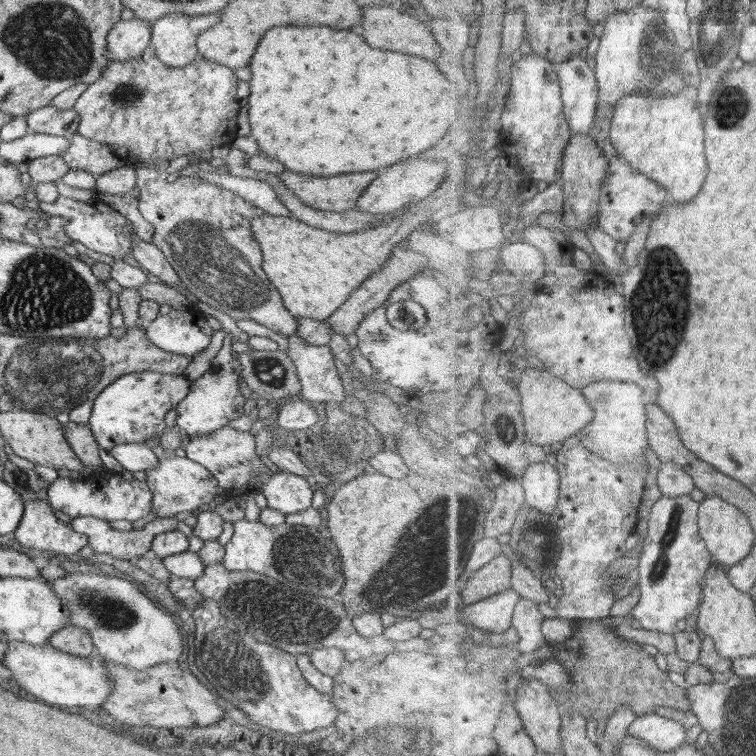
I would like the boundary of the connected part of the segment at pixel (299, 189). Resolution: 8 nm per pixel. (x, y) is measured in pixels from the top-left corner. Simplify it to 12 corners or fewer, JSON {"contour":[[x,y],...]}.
{"contour":[[285,170],[283,185],[306,206],[341,212],[378,175],[330,178]]}

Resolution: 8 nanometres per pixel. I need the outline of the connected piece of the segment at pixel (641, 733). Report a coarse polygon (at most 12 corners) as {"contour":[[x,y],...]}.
{"contour":[[654,712],[639,716],[630,734],[673,751],[688,740],[681,720]]}

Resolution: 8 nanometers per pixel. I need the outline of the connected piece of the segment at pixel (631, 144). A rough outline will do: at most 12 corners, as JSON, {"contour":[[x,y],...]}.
{"contour":[[698,86],[622,98],[619,154],[688,202],[710,176]]}

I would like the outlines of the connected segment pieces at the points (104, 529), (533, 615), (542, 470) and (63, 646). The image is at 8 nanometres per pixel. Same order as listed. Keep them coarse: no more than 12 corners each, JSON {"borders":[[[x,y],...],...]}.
{"borders":[[[183,516],[152,517],[142,530],[119,531],[96,517],[71,518],[96,553],[142,556],[153,538]],[[523,598],[514,619],[523,640],[522,652],[546,646],[539,603]],[[552,462],[526,470],[530,506],[553,517],[563,497],[563,477]],[[68,625],[49,644],[77,657],[95,652],[91,634]]]}

